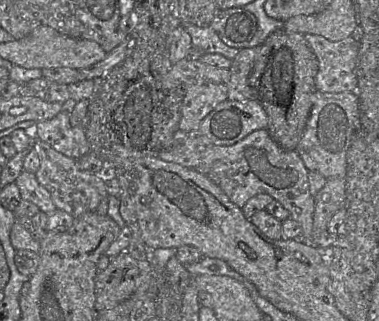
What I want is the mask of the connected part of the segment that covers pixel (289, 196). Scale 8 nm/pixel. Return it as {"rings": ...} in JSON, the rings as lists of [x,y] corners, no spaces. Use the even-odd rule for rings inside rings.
{"rings":[[[268,129],[256,130],[229,146],[213,143],[200,130],[190,132],[179,130],[174,135],[171,146],[161,152],[159,158],[205,175],[240,208],[243,208],[250,198],[258,194],[270,195],[289,211],[293,220],[302,226],[301,239],[321,250],[329,249],[335,241],[335,236],[330,235],[328,231],[320,235],[313,234],[315,197],[309,188],[309,170],[297,151],[281,148],[272,139]]]}

